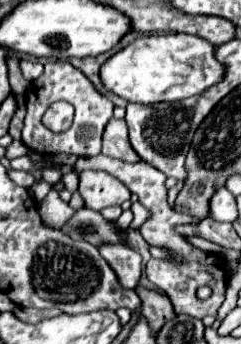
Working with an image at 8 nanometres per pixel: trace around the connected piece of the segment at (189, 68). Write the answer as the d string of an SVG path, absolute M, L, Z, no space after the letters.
M193 34L139 36L115 52L99 70L103 86L131 102L177 102L201 94L223 78L223 66L215 60L215 46Z

